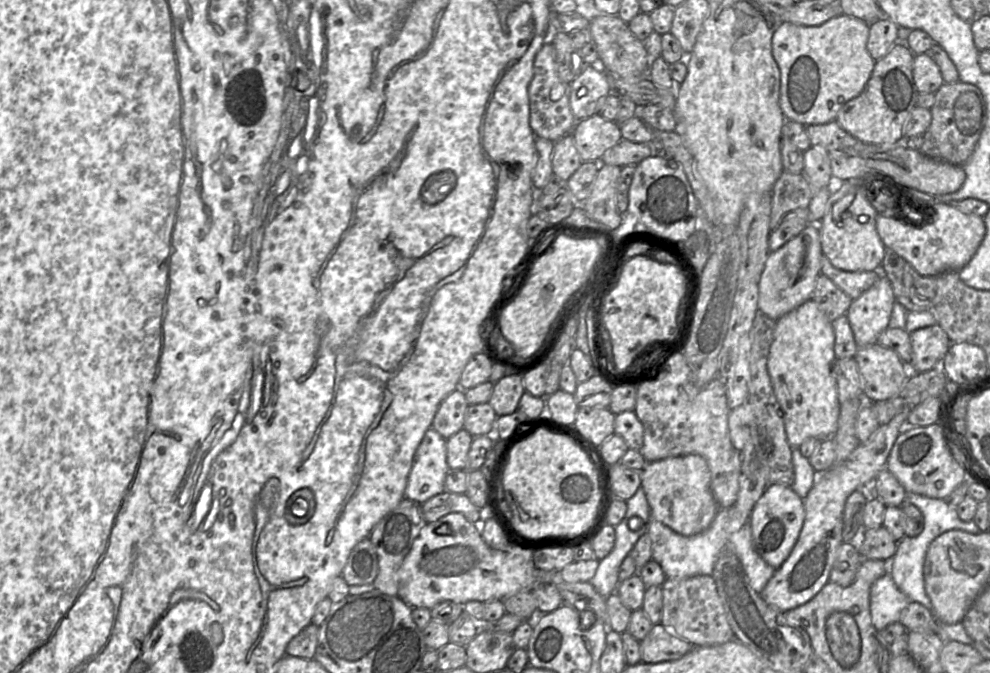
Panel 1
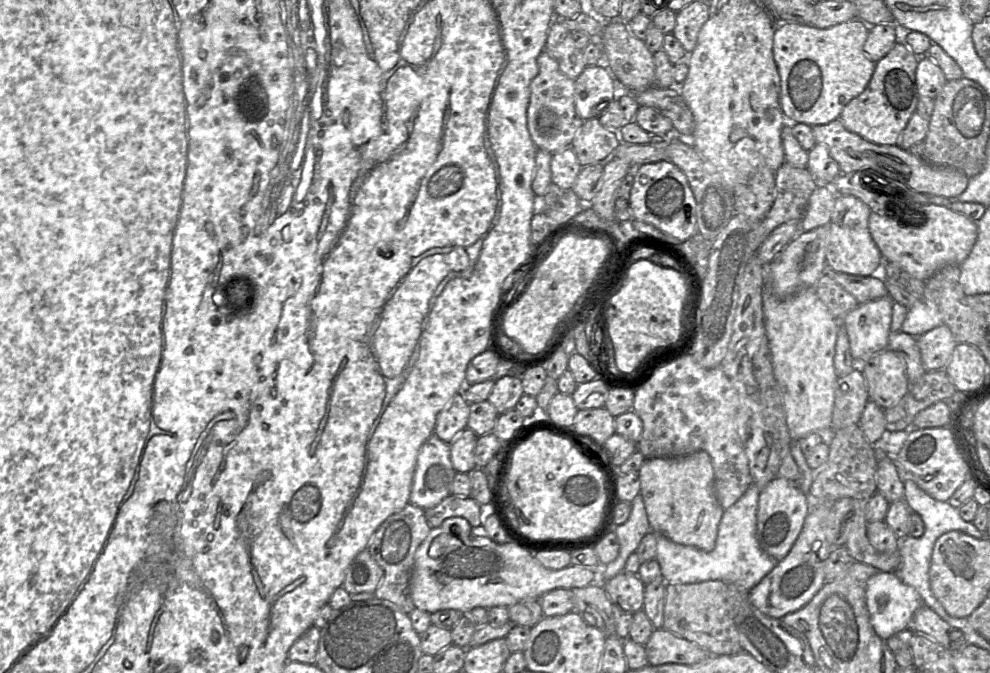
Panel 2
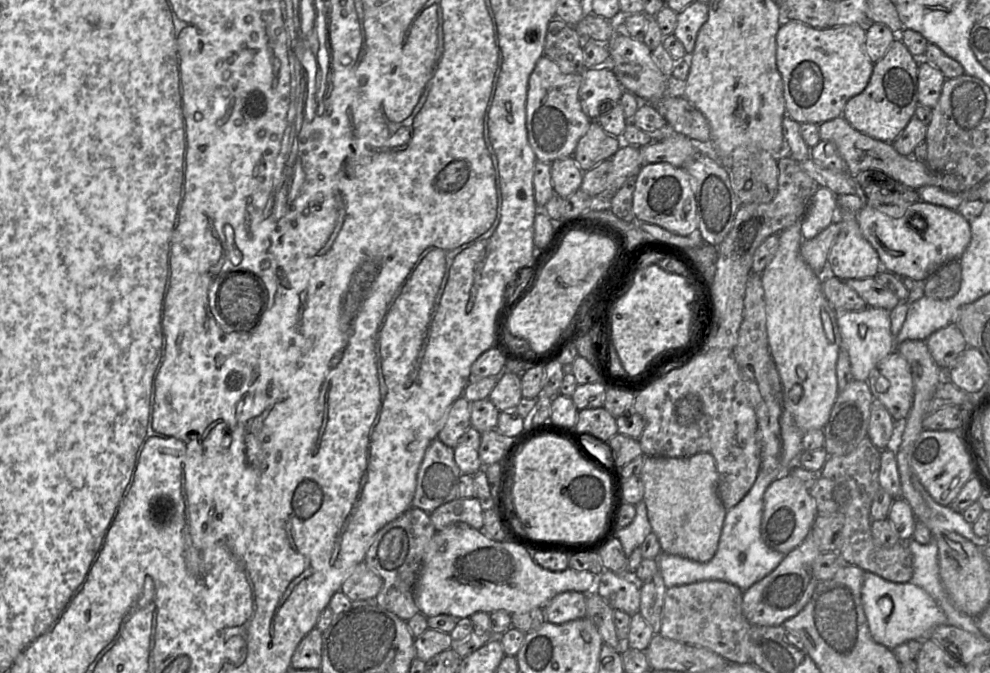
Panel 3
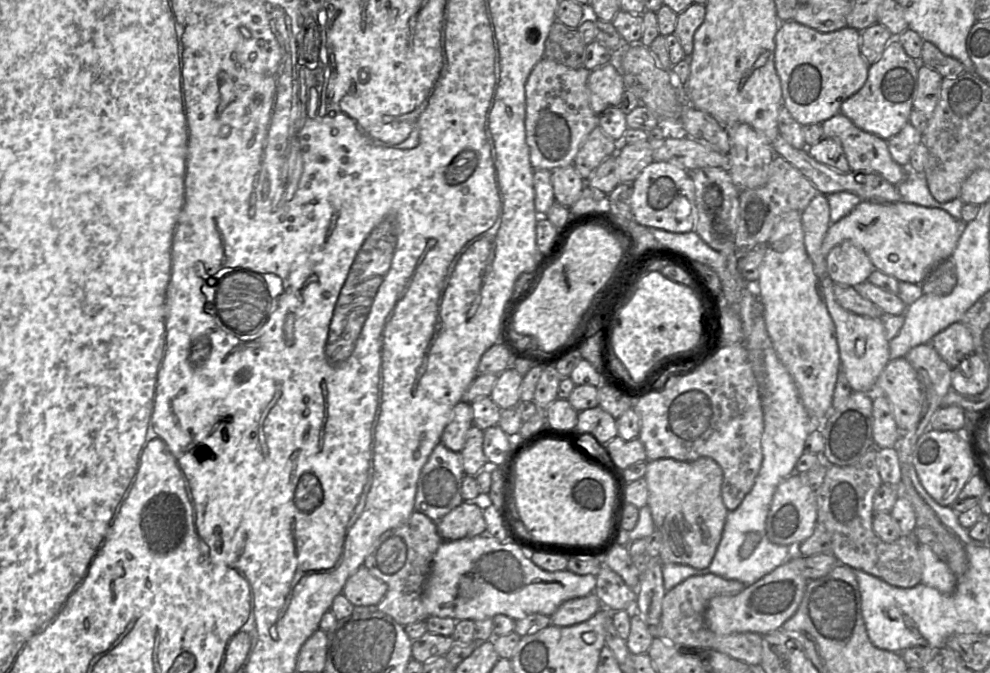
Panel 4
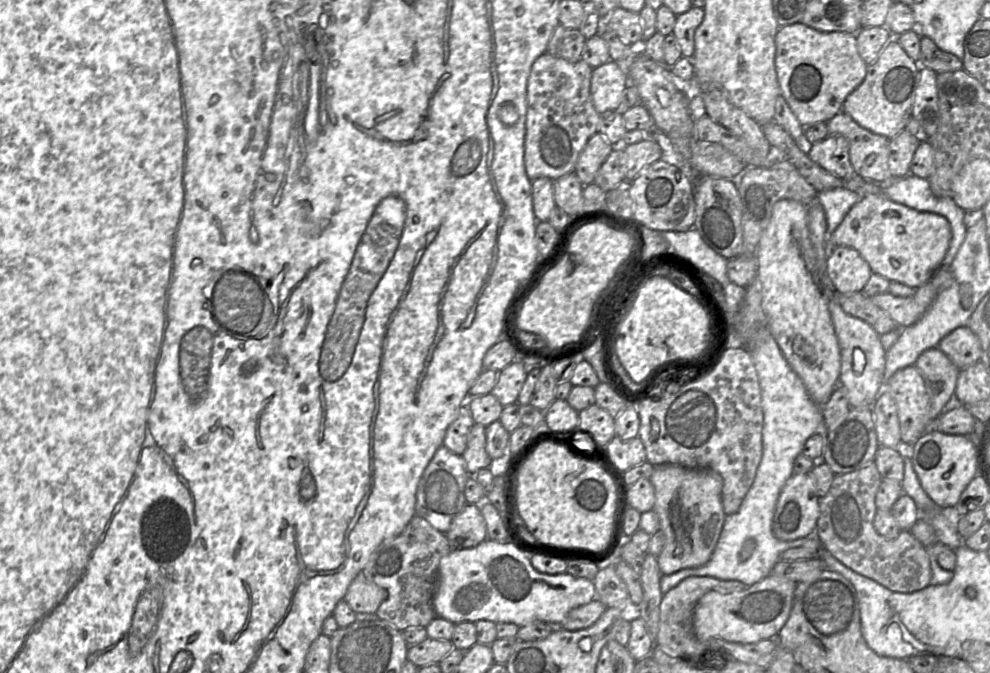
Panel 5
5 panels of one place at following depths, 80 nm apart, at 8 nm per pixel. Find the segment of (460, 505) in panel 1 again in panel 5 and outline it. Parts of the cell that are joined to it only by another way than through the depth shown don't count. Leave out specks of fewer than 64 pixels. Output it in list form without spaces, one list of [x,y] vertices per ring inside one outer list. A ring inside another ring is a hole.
[[[467,503],[454,517],[445,533],[452,549],[465,549],[488,538],[485,519],[479,504]]]

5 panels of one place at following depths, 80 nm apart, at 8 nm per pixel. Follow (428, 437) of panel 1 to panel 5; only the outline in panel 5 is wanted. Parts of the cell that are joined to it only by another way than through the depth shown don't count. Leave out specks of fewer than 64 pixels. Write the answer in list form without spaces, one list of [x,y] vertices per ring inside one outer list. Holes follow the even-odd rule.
[[[442,445],[425,468],[416,492],[416,515],[422,517],[436,530],[446,533],[454,517],[467,504],[464,489],[470,474],[462,455],[457,455]]]

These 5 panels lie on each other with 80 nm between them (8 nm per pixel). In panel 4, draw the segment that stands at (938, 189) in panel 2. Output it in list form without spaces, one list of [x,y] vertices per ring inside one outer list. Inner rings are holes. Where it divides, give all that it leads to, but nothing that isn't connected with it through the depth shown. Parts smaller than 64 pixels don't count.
[[[840,112],[821,123],[821,126],[823,137],[838,138],[840,140],[851,171],[878,174],[893,185],[900,184],[908,176],[908,173],[911,173],[908,167],[902,167],[893,160],[888,149],[888,140],[858,128]]]

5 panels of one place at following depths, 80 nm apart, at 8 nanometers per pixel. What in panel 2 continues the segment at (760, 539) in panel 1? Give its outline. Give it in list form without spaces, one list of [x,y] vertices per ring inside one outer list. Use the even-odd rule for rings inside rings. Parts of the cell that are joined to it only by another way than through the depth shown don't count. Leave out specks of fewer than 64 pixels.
[[[777,476],[760,492],[756,517],[757,540],[762,550],[777,561],[782,560],[796,542],[810,510],[811,499],[787,479]]]

